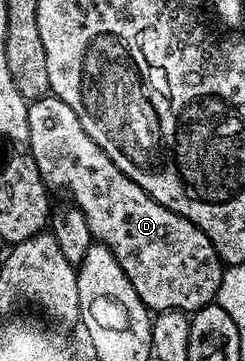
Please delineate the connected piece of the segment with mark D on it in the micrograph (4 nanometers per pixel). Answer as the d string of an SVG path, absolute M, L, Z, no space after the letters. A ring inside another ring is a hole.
M53 95L42 97L28 104L27 118L29 139L25 145L33 163L37 163L37 171L41 171L41 179L48 190L68 189L71 192L68 193L70 200L81 207L92 238L113 253L121 271L125 271L129 283L133 283L133 291L137 291L148 310L181 309L190 315L218 298L225 266L219 260L219 252L213 243L209 243L205 231L154 201L144 189L133 183L133 179L125 176L113 159L109 159L109 155L105 155L105 151L101 151L101 147L89 139L89 131L81 127L81 119L77 119L69 103L61 103L61 99Z

